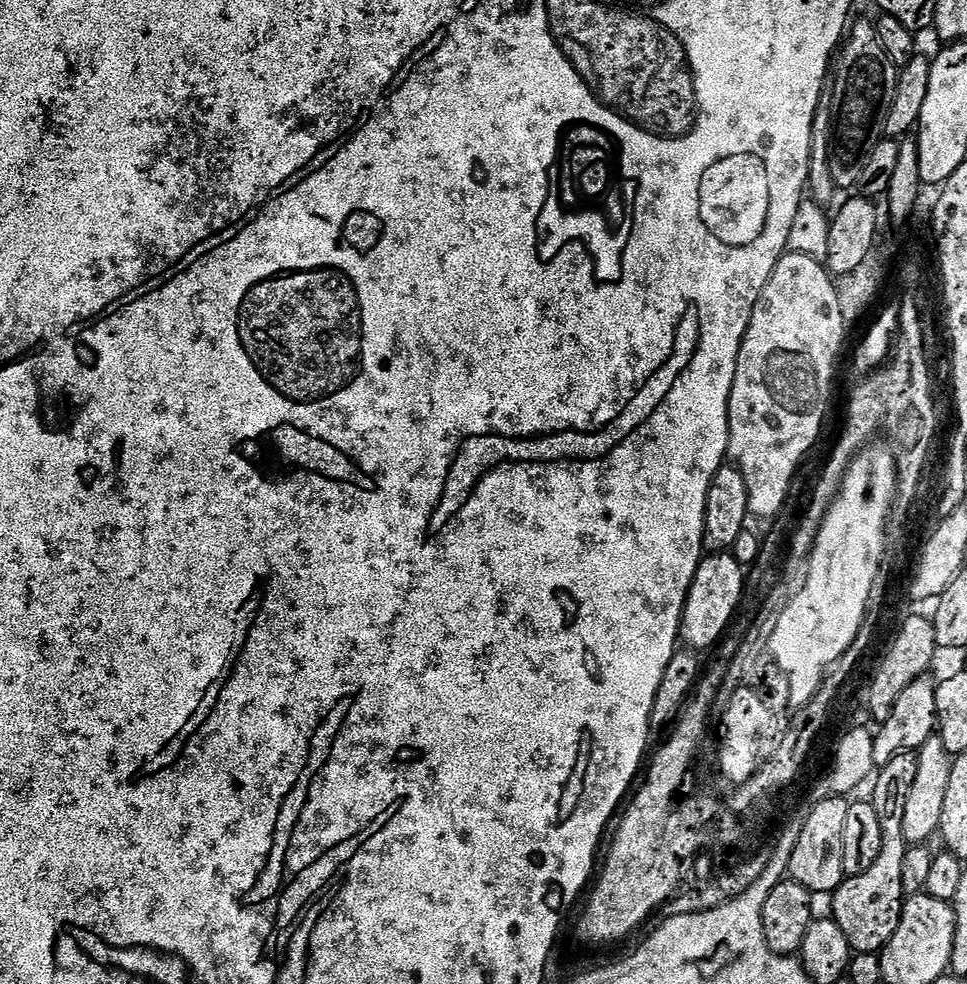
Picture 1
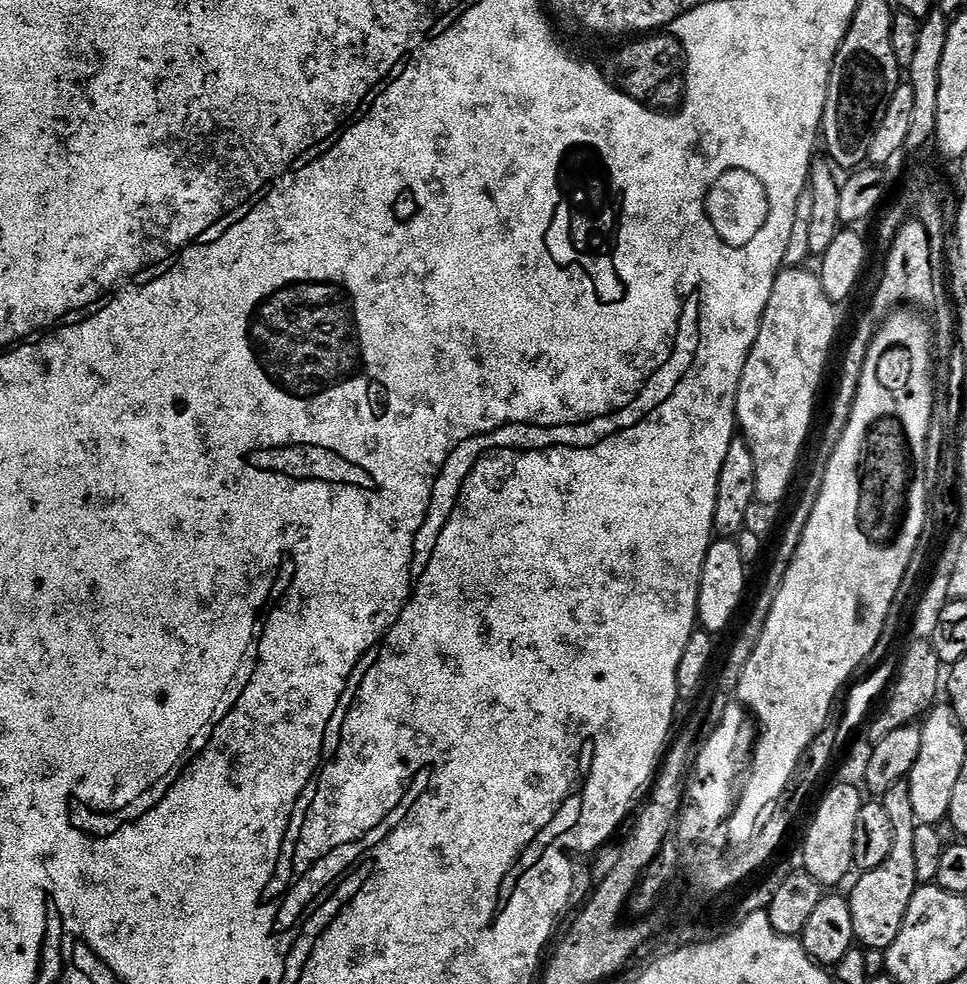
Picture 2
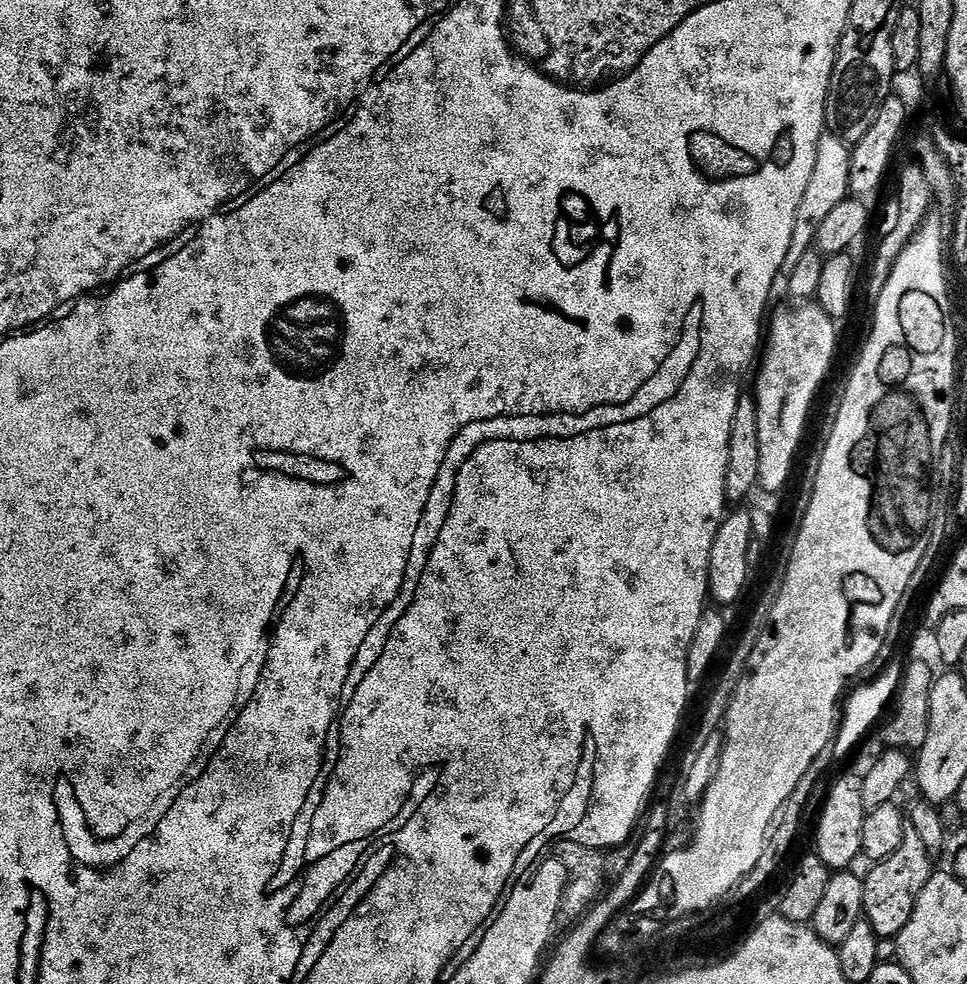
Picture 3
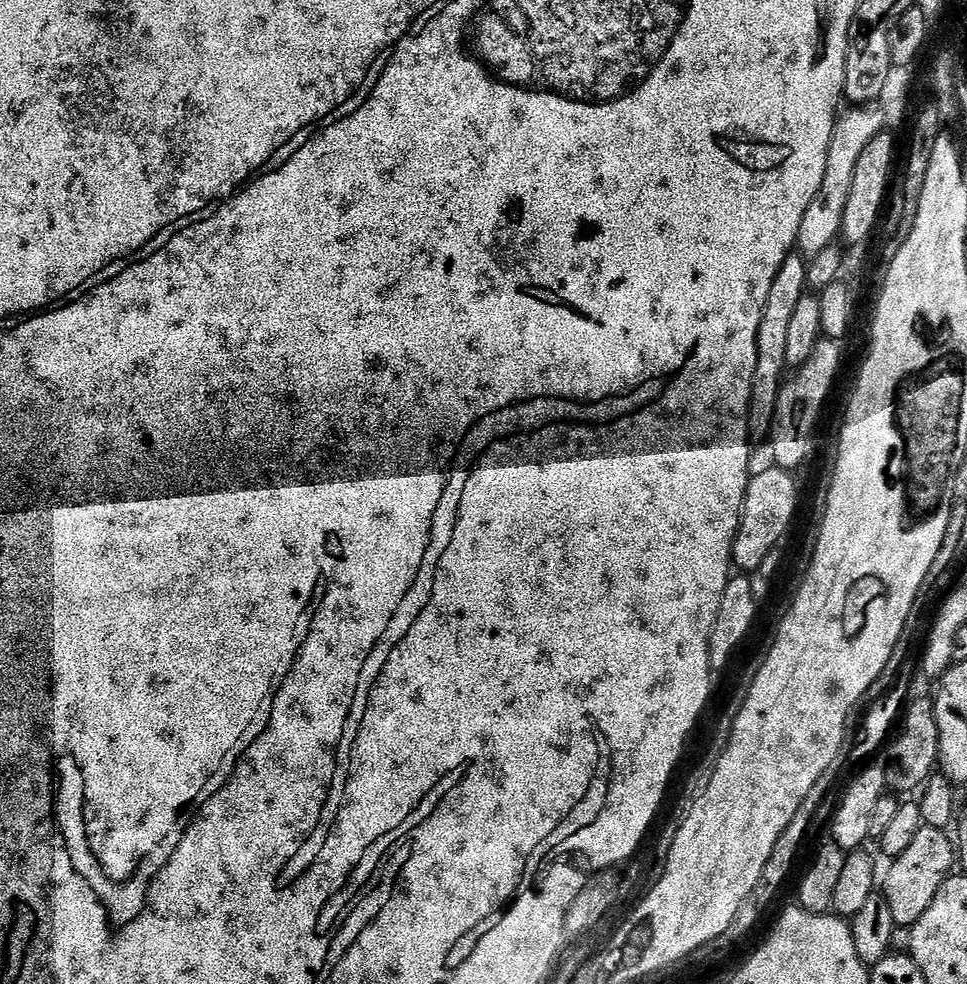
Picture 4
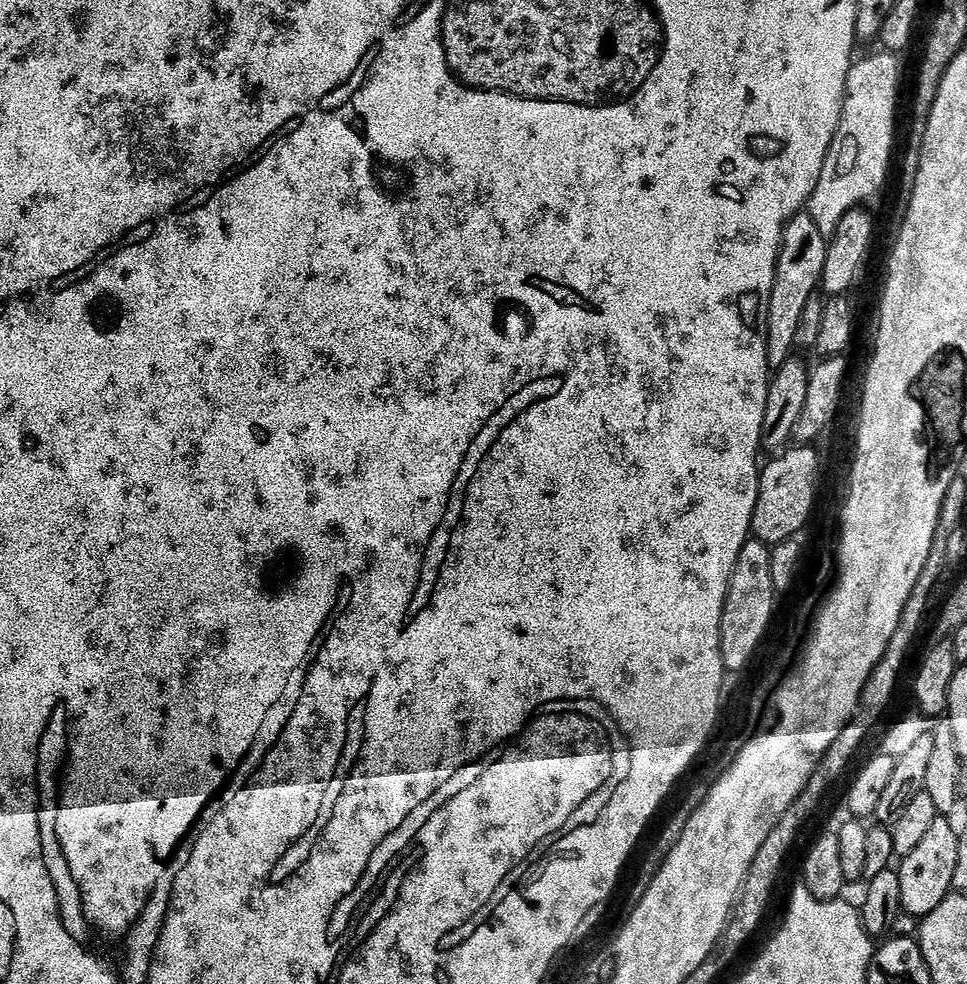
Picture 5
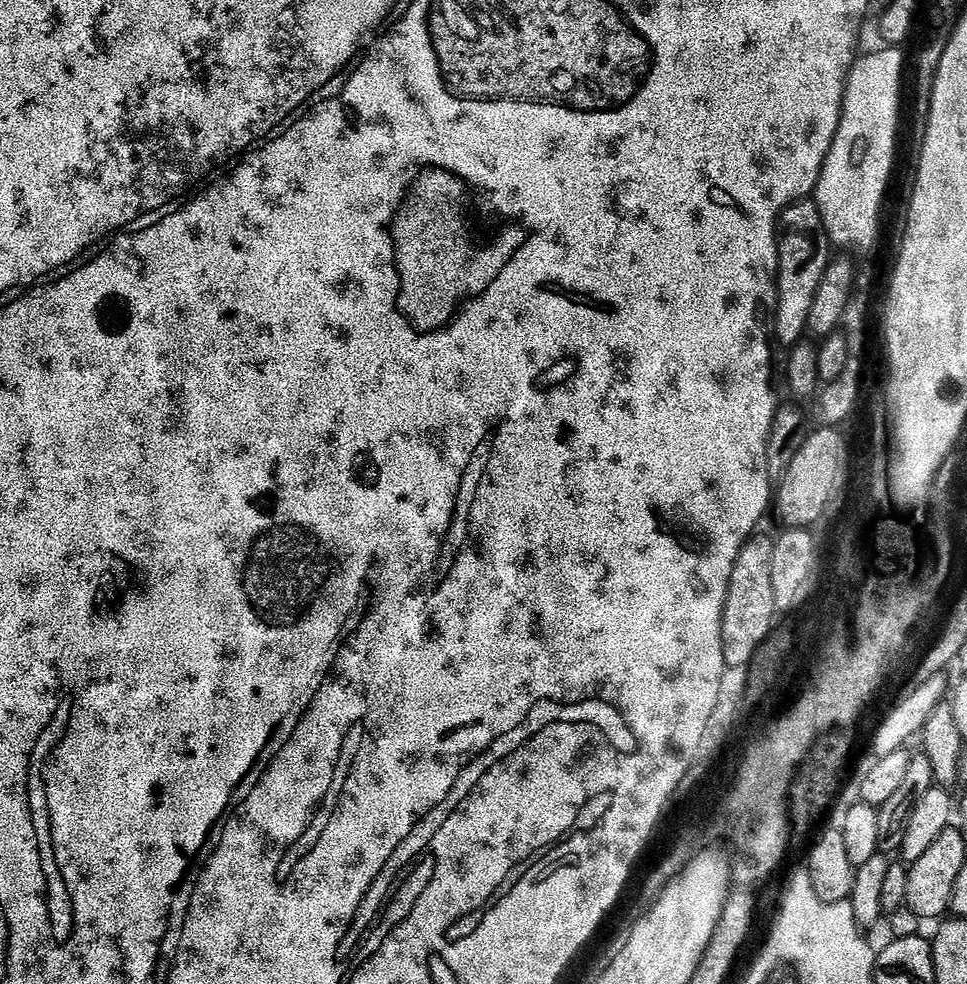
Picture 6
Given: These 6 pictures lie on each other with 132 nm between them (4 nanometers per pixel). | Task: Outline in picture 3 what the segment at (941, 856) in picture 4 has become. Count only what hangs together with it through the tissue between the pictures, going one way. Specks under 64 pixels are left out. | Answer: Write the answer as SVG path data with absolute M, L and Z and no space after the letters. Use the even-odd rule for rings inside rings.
M905 827L902 846L890 858L873 863L864 881L864 915L863 919L874 926L877 936L894 938L910 922L910 914L914 914L914 906L918 902L918 894L926 886L926 882L934 871L934 858L926 850L922 838L918 838L918 830Z

